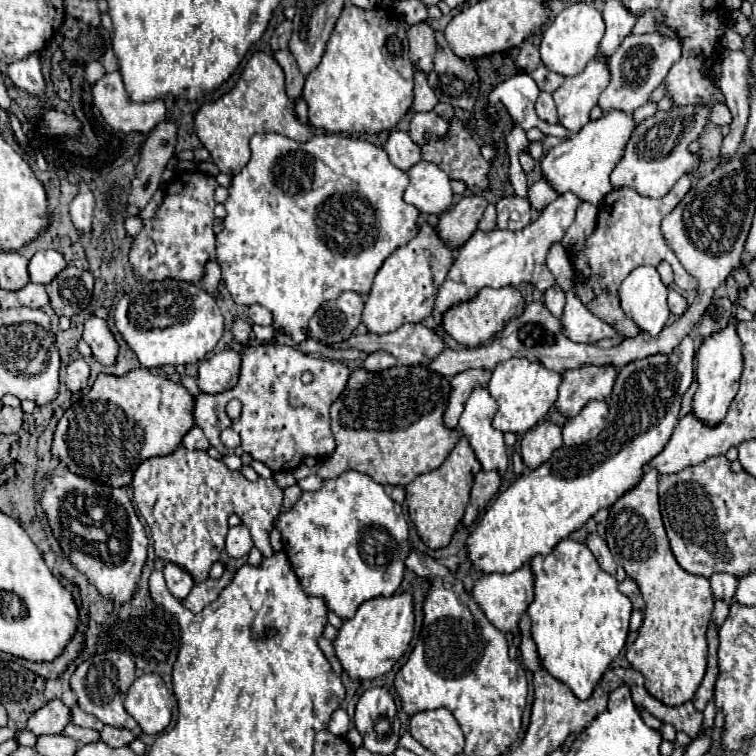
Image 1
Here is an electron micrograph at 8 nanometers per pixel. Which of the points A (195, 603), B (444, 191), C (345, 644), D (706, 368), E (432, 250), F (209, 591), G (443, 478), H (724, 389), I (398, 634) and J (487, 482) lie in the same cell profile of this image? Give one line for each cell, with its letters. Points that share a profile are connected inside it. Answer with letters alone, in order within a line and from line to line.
A F
B
C I
D H
E
G
J

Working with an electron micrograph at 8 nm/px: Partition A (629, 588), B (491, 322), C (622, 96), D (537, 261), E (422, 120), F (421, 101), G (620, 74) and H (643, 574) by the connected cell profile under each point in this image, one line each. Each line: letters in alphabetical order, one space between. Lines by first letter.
A
B
C G
D
E
F
H

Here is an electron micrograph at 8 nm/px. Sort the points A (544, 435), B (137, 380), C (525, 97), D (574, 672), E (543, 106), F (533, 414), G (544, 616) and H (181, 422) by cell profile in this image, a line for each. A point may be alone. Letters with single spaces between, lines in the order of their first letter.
A
B H
C
D G
E
F

